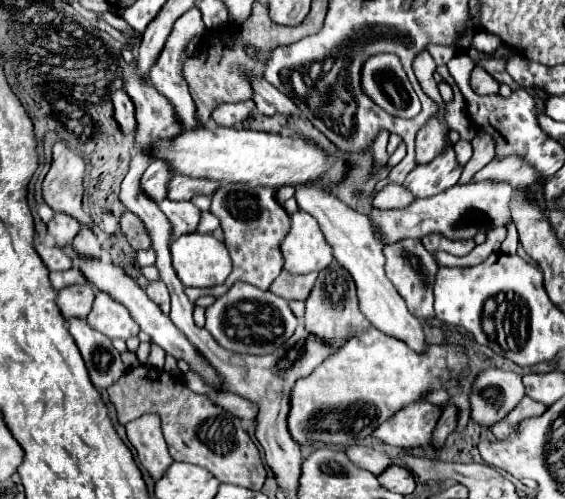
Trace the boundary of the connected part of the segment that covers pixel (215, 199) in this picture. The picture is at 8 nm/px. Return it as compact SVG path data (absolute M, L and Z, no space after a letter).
M220 184L216 194L212 194L210 212L220 220L220 226L224 230L224 244L230 256L234 256L234 268L226 278L226 282L220 286L186 288L190 302L196 302L204 294L222 296L230 290L230 286L236 280L242 280L252 286L258 286L260 290L266 290L282 270L284 258L280 252L280 244L284 236L290 232L290 216L276 202L274 190L256 188L250 184Z

